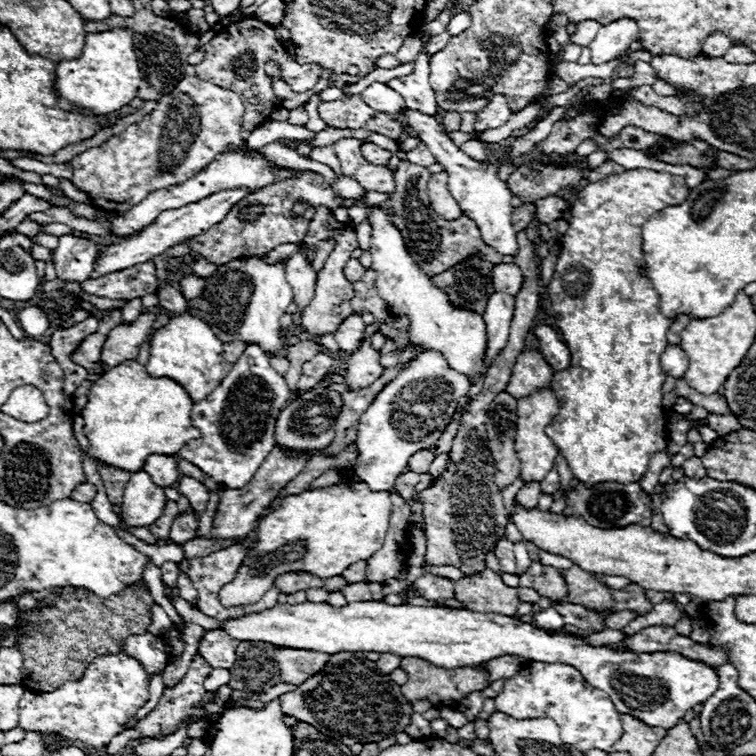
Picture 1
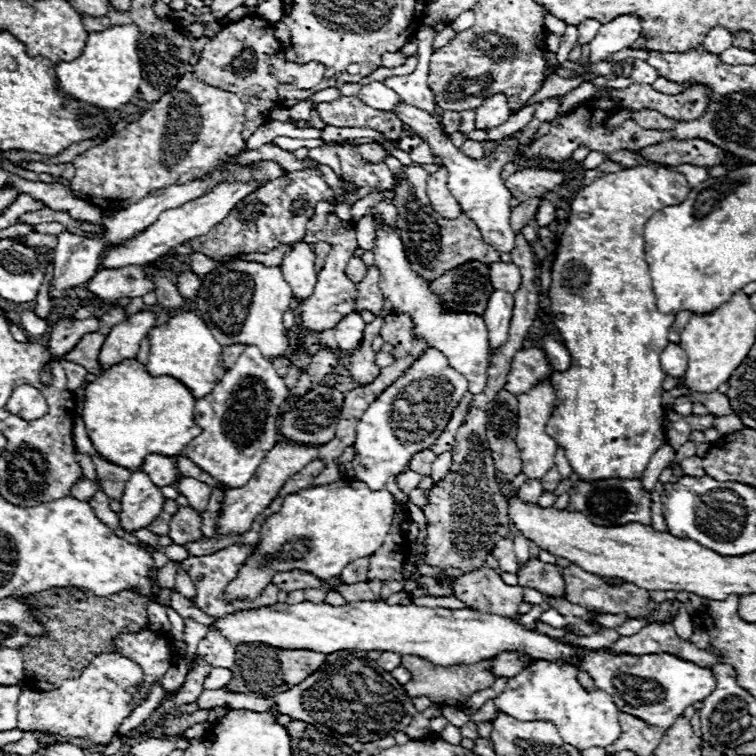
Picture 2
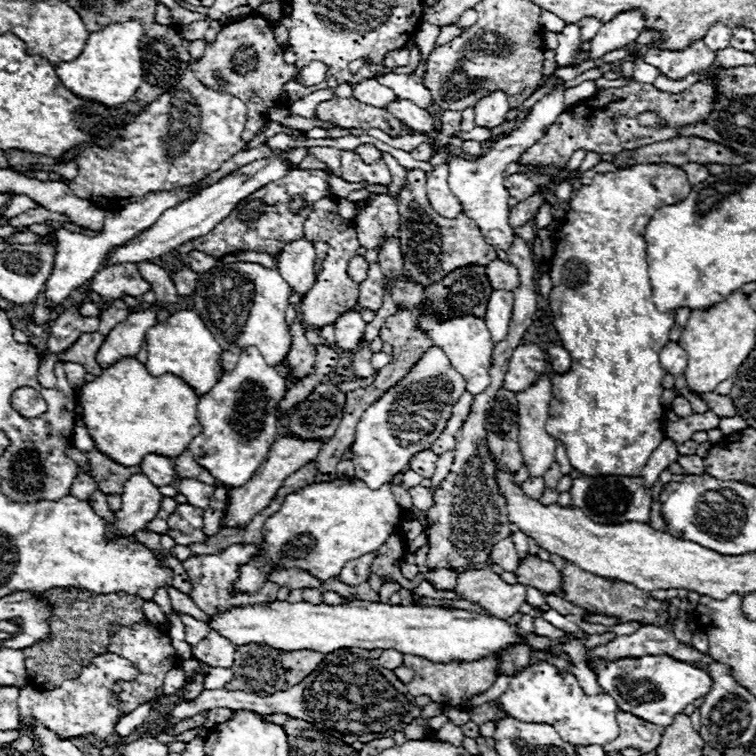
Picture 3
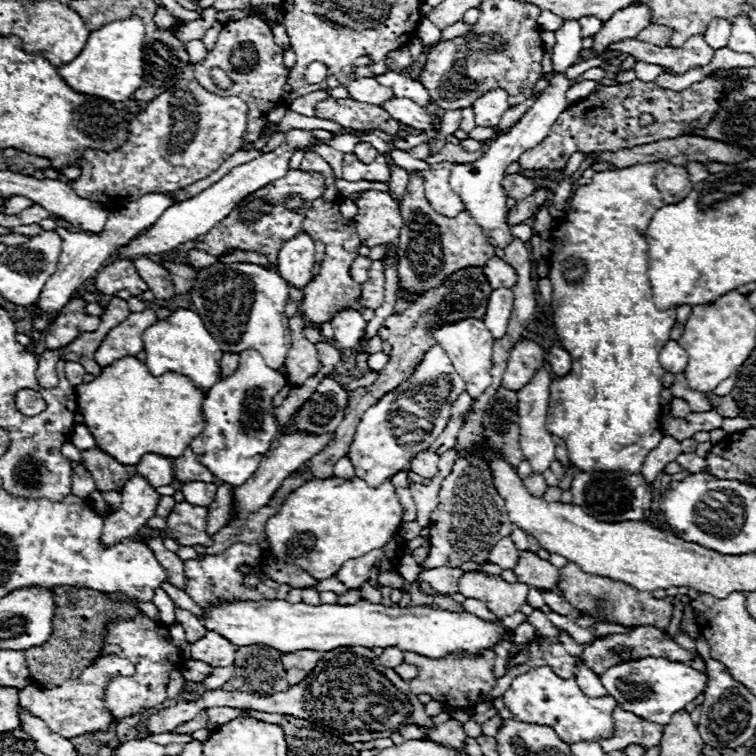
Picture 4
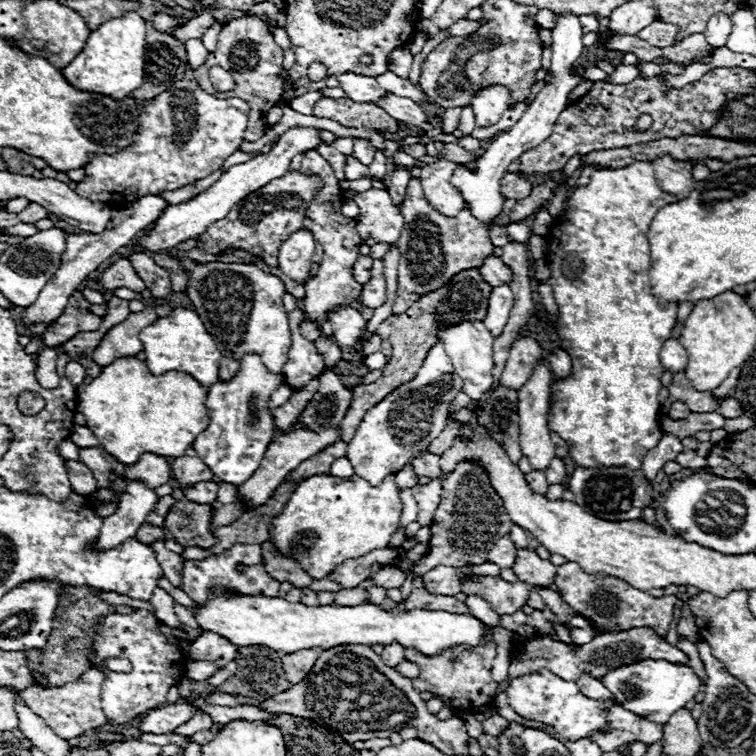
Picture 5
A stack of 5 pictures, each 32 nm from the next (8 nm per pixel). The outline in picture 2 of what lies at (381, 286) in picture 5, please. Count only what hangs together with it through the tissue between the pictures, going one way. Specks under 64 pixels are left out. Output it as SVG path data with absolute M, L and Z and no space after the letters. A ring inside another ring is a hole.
M374 266L368 268L366 276L362 282L356 284L356 300L354 300L354 310L360 312L360 310L370 310L374 316L380 316L382 312L382 306L384 306L384 298L380 296L380 290L378 290L378 270Z

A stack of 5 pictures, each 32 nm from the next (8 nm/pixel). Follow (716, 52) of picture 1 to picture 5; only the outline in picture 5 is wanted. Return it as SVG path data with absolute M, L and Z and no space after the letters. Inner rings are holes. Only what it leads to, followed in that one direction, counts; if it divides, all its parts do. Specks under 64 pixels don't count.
M712 16L712 20L706 26L706 32L704 32L706 42L712 48L722 48L730 36L730 30L732 30L732 22L728 16Z

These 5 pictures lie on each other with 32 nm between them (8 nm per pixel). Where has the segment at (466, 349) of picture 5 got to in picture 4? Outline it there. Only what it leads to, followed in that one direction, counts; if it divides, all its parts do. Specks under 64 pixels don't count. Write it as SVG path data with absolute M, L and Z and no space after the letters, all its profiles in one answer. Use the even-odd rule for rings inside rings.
M464 318L464 320L456 320L450 324L442 324L436 326L432 332L436 344L440 344L444 348L444 352L448 354L452 366L456 368L456 372L464 378L466 382L466 392L476 398L480 396L490 384L492 384L492 376L490 376L490 368L492 368L492 336L488 332L488 328L484 326L482 320L478 318Z

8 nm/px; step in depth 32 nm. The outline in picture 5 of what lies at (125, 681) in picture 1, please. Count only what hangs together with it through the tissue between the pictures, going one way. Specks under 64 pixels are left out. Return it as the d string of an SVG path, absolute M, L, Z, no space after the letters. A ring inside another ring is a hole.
M108 658L108 660L104 660L104 664L112 672L130 672L132 670L132 664L122 658ZM90 666L78 680L68 682L64 686L58 688L42 688L38 684L28 686L20 692L20 698L24 700L24 704L40 718L44 718L44 722L60 736L60 738L74 738L74 736L82 736L88 730L98 730L100 726L108 724L108 718L104 716L102 710L102 700L100 700L100 690L102 690L102 680L104 680L104 672Z

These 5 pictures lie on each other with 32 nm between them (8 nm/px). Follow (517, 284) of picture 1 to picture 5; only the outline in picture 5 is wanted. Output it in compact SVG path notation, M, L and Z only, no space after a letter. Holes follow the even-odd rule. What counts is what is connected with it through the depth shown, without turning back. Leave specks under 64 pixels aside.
M490 256L488 260L484 260L480 272L484 272L484 280L488 280L492 288L512 282L512 270L498 256Z

